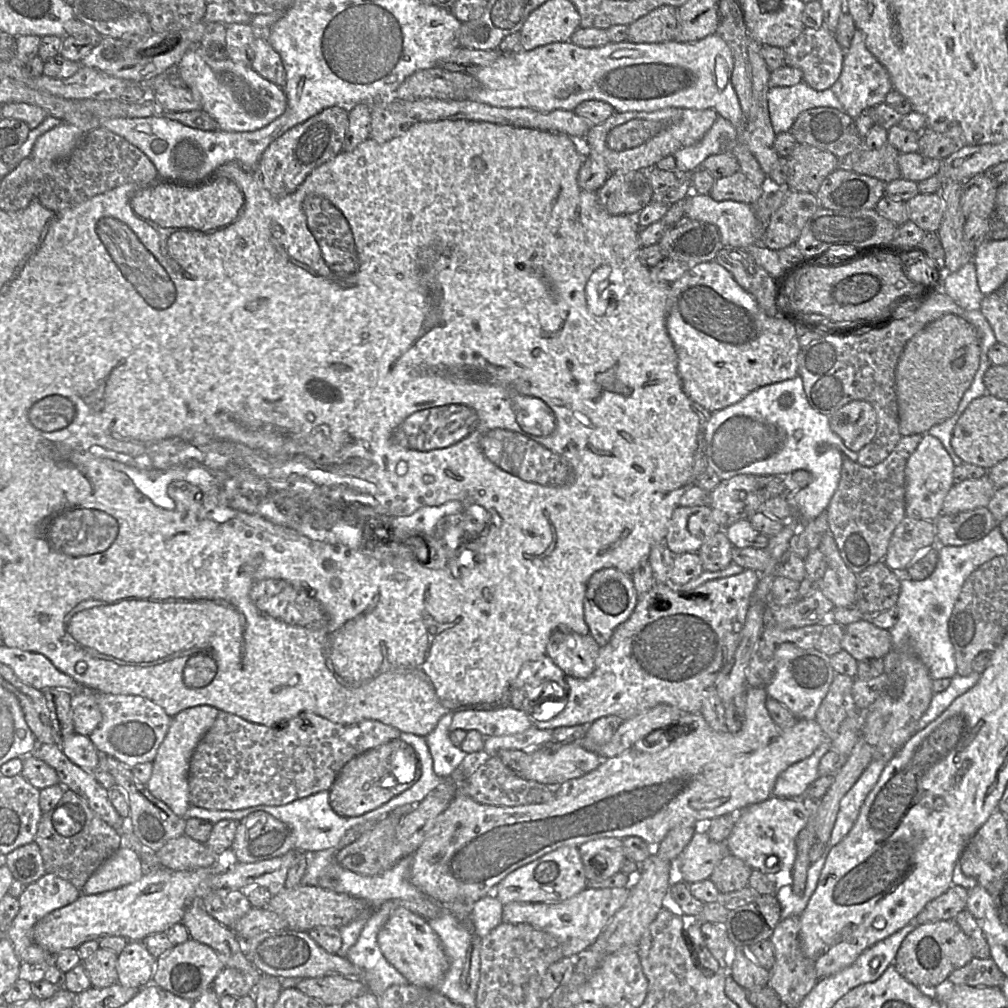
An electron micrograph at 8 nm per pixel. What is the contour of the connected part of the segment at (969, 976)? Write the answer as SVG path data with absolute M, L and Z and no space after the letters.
M973 958L947 978L954 985L1001 988L1006 977L994 960Z

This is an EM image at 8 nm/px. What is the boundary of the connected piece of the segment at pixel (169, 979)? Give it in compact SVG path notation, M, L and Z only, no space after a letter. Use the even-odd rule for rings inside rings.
M190 938L182 944L174 945L170 951L156 959L152 982L181 998L194 1001L212 986L215 977L224 967L211 947Z

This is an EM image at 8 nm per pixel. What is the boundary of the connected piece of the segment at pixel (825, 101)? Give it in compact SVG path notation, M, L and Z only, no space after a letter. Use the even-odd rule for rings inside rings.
M800 82L793 86L772 86L767 93L768 110L775 134L789 132L798 115L818 107L831 107L843 112L843 106L829 88L817 91Z

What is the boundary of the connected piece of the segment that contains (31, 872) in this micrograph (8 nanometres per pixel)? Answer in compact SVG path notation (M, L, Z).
M33 841L6 855L6 865L14 880L29 885L46 874L39 846Z

